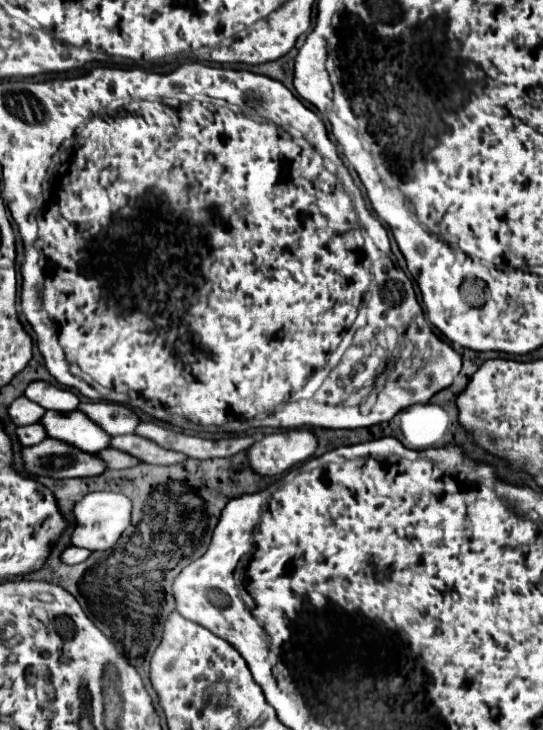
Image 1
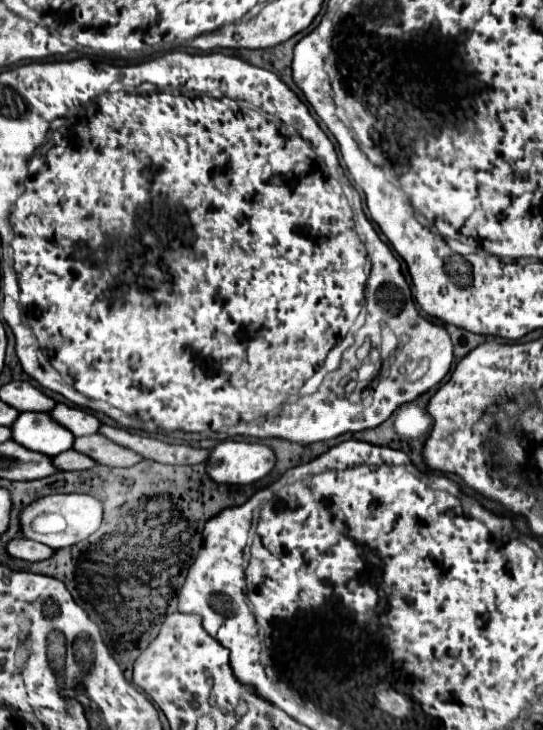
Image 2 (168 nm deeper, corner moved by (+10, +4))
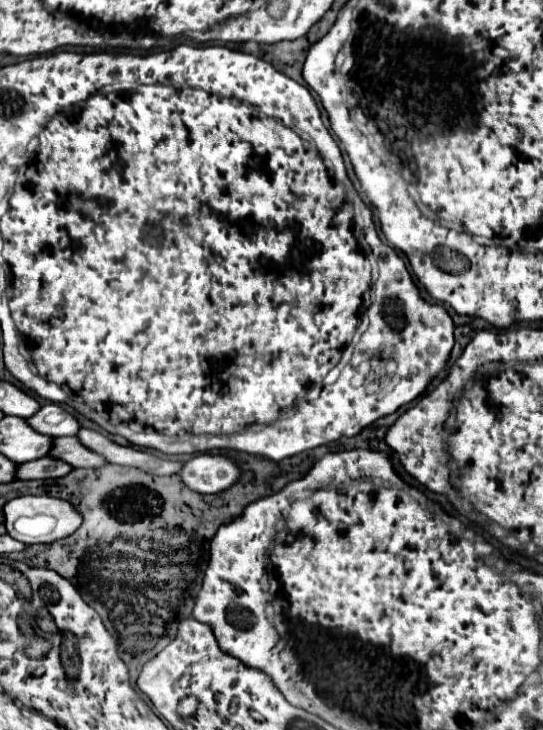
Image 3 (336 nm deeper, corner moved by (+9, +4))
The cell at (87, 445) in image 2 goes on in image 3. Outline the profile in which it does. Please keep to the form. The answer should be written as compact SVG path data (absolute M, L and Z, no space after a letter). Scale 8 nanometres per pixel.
M71 436L71 438L55 438L55 446L51 448L49 456L67 462L73 468L101 468L101 466L109 464L101 454L85 448L79 442L79 438L75 438L75 436Z

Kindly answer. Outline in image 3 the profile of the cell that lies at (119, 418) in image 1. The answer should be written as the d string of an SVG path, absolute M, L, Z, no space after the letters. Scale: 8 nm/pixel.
M45 404L41 410L27 420L37 432L45 432L49 436L77 436L81 430L79 420L63 410L59 404Z

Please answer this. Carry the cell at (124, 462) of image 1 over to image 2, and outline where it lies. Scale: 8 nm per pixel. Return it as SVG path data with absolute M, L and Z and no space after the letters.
M66 450L58 456L54 456L52 464L56 470L88 470L88 468L96 466L94 460L90 460L88 456L82 456L80 452L74 452L74 450Z

